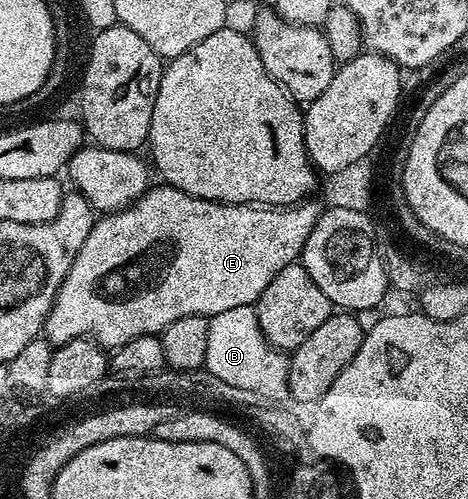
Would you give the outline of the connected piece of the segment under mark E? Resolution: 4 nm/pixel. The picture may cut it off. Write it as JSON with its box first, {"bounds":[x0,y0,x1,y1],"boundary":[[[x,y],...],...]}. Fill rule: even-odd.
{"bounds":[42,186,322,350],"boundary":[[[153,186],[144,195],[138,197],[133,204],[123,208],[121,212],[109,212],[101,215],[93,224],[82,250],[74,258],[66,278],[52,304],[50,314],[42,329],[43,339],[53,346],[59,346],[71,340],[95,340],[105,350],[115,350],[139,336],[155,336],[166,330],[170,322],[178,322],[178,318],[187,316],[213,317],[222,314],[222,310],[234,310],[234,306],[255,305],[256,299],[274,282],[274,274],[286,266],[297,263],[300,251],[306,246],[306,238],[310,238],[310,230],[318,222],[322,208],[315,204],[315,199],[309,198],[295,206],[253,206],[251,204],[220,204],[217,200],[203,200],[197,196],[186,194],[177,188]]]}

